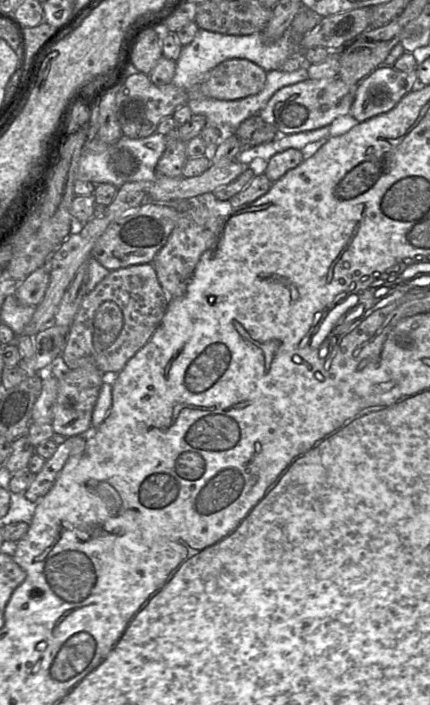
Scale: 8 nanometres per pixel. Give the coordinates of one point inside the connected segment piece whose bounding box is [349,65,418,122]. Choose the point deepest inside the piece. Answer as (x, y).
(380, 91)

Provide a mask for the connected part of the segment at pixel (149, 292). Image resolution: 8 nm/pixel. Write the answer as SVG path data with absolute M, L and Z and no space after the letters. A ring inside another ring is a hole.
M152 263L110 271L82 299L70 326L60 365L66 369L95 366L101 372L120 372L159 326L169 303Z

